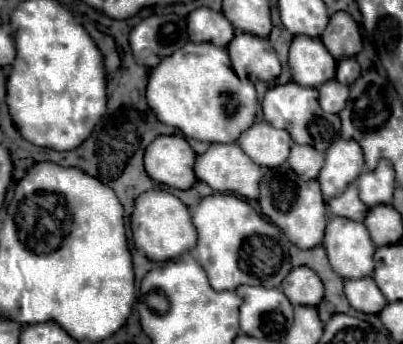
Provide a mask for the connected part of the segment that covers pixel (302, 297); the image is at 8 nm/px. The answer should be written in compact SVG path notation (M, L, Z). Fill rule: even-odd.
M296 267L282 281L282 291L290 297L292 305L318 305L324 297L324 285L310 267Z

